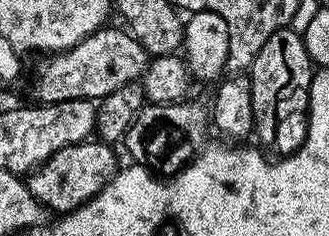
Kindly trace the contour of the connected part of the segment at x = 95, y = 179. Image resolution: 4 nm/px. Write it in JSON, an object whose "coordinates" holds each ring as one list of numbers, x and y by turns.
{"coordinates":[[99,139,79,141,62,147,62,151,50,155,46,163,42,163,27,174,30,195,34,195,34,199,38,199,38,203,44,206,45,210,52,212,53,209,53,214,72,213,90,199,94,199,94,195,98,195,102,187,111,183,112,176,118,171,116,153,112,149,115,148,111,144]]}

